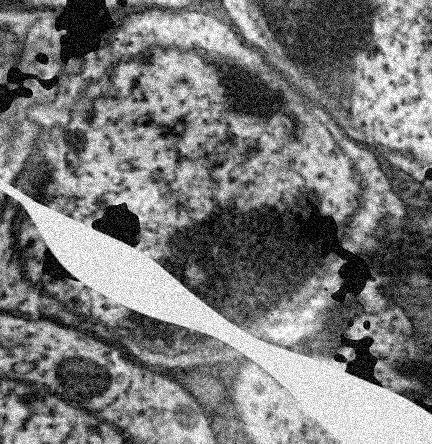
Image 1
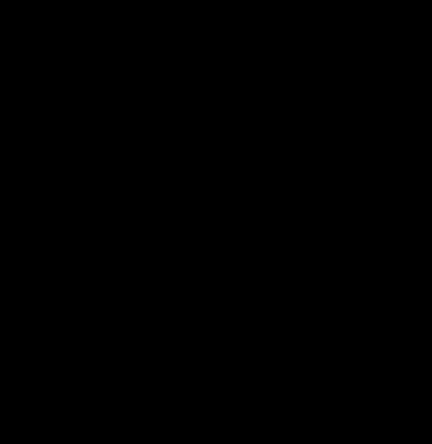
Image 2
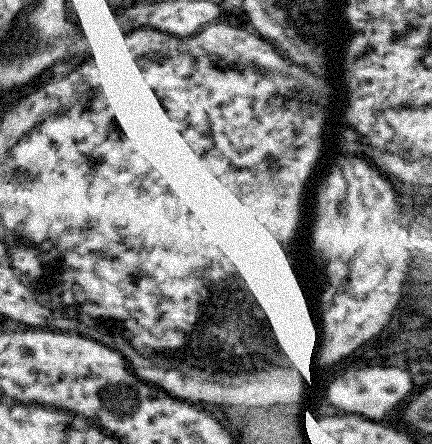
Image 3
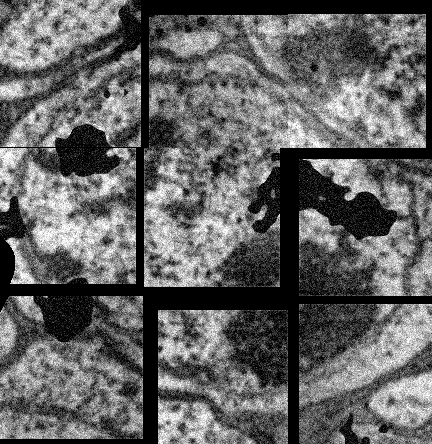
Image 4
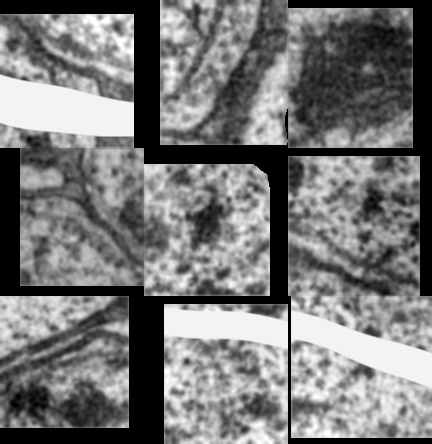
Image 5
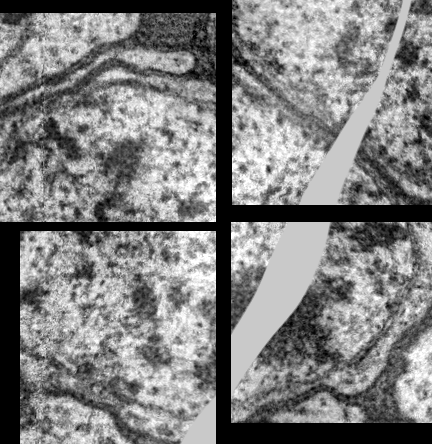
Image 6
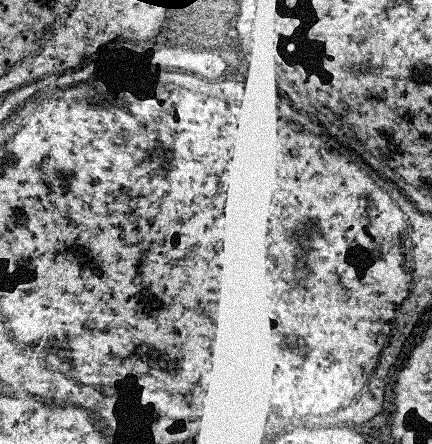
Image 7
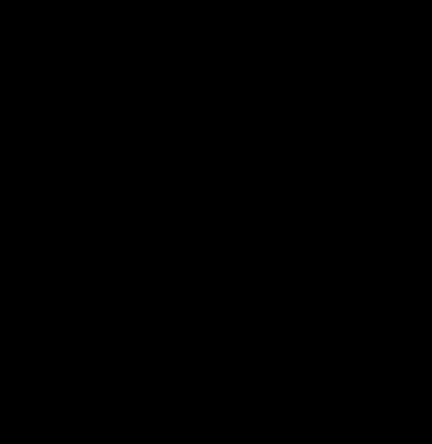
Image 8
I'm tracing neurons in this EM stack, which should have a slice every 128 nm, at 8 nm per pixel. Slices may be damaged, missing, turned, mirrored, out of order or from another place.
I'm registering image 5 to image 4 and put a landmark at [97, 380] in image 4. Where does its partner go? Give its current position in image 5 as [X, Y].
[300, 280]

